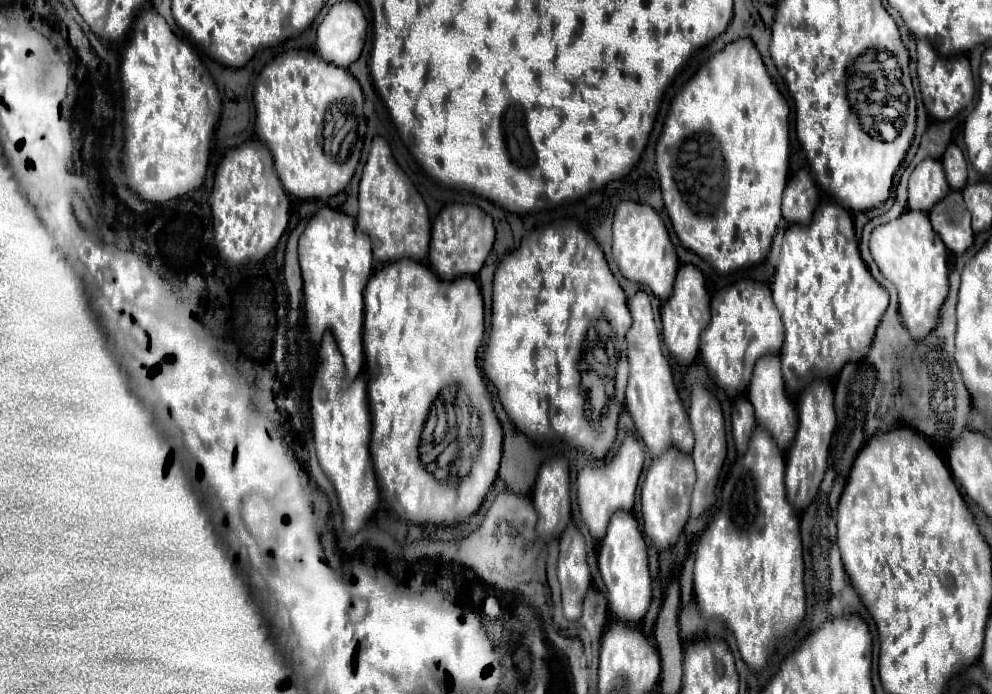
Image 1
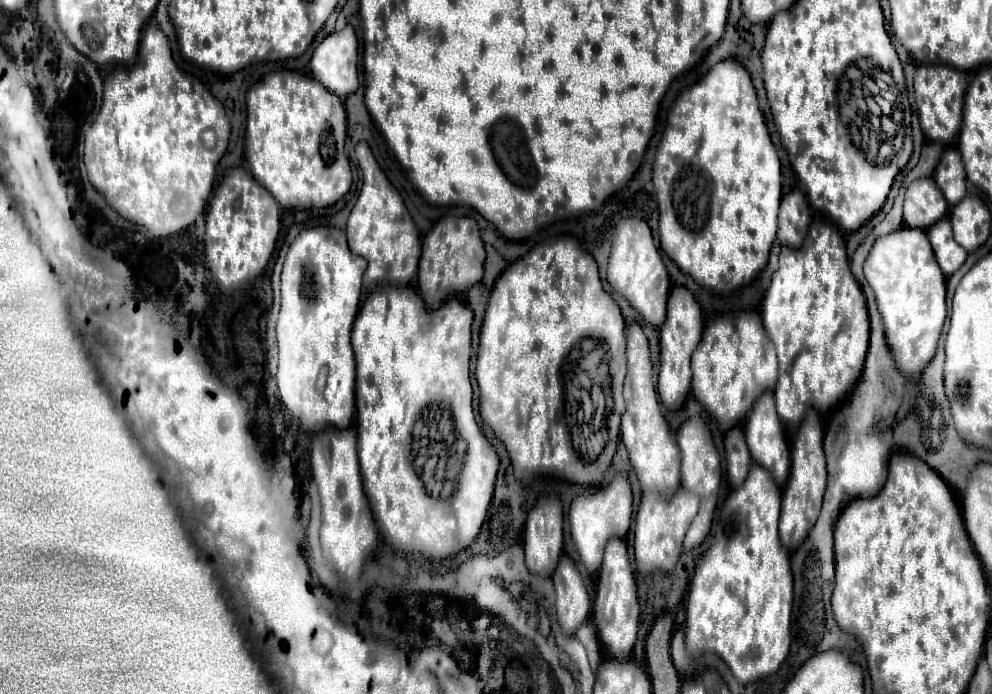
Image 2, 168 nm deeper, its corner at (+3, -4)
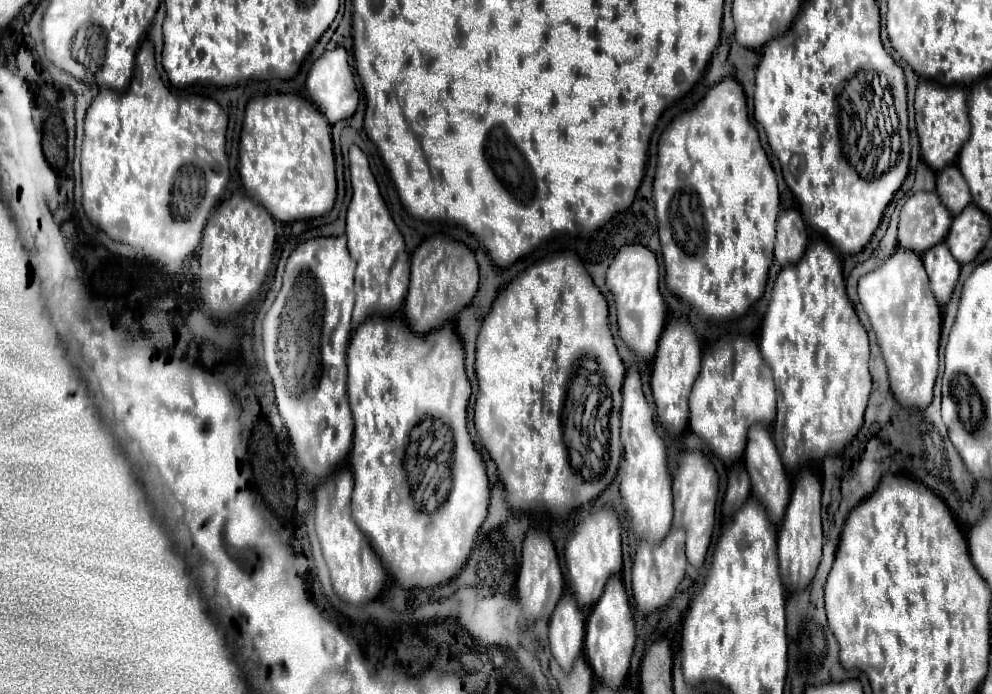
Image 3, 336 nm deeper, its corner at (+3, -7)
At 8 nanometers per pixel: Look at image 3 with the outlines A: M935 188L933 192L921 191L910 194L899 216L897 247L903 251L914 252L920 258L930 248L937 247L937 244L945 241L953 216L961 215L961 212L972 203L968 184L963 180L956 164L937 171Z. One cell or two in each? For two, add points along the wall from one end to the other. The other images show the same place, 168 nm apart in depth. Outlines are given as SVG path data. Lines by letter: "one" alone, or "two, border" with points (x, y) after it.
A: two, border (935, 191), (945, 207), (953, 215)

